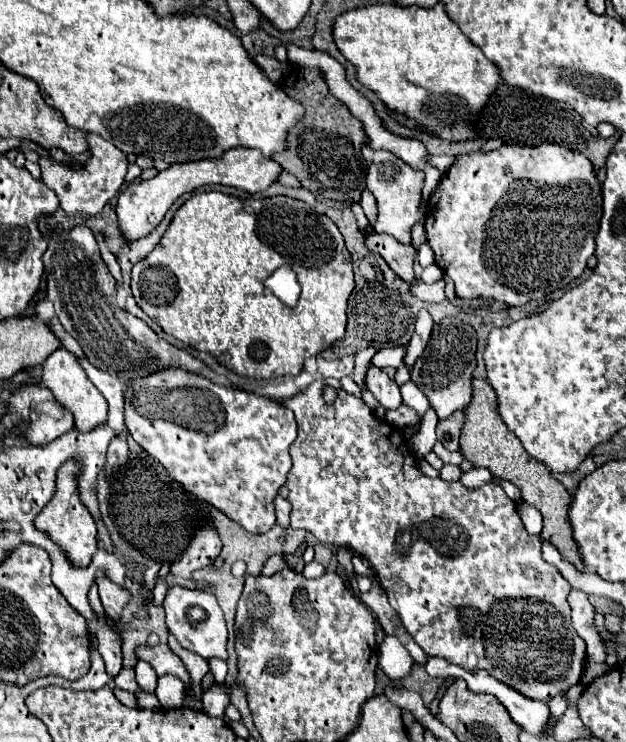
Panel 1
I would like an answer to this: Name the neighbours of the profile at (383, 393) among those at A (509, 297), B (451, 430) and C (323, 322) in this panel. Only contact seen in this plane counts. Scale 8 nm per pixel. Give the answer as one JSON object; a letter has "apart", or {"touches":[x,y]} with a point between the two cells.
{"A":"apart","B":"apart","C":"apart"}

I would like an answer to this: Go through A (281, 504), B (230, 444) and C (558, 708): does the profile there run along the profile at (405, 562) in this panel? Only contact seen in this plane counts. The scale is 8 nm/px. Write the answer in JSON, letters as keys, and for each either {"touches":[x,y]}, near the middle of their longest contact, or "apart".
{"A":{"touches":[290,511]},"B":{"touches":[293,441]},"C":{"touches":[554,697]}}

